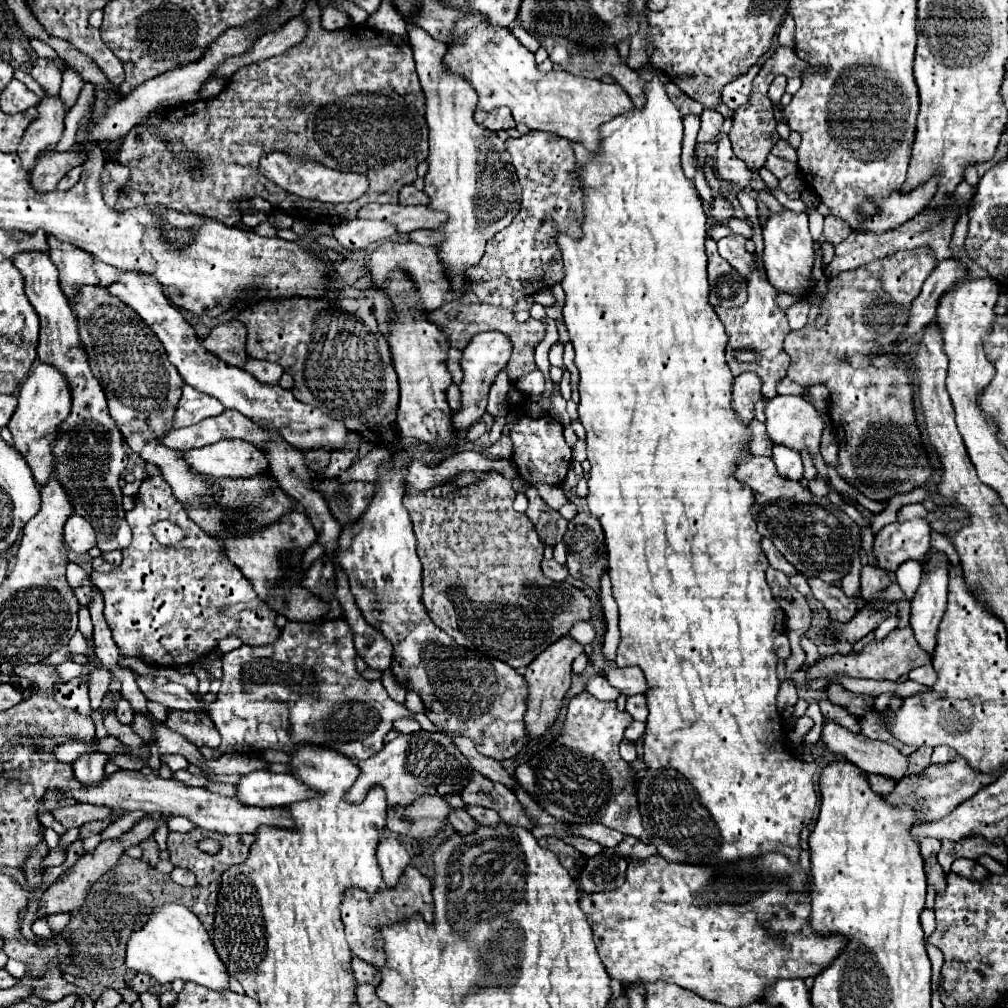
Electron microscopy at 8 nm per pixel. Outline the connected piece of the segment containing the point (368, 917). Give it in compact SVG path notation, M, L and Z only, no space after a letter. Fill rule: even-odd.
M414 866L406 868L406 872L400 878L396 888L380 890L378 894L372 894L372 900L370 900L368 892L354 890L342 902L342 922L346 926L346 940L348 940L352 954L362 958L364 962L372 964L374 968L384 966L384 938L382 938L380 930L384 926L392 926L402 920L410 920L416 914L420 914L428 924L432 924L432 918L434 918L432 882L426 876L422 876Z

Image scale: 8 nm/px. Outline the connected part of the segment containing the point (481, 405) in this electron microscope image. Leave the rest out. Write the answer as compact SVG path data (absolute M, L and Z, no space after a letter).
M492 330L492 332L480 332L474 334L470 344L464 348L464 356L462 356L462 370L464 370L464 380L460 384L460 392L462 392L462 408L458 412L452 414L452 424L456 430L462 428L470 428L484 412L486 412L486 404L488 404L488 390L496 378L496 374L508 364L512 352L512 342L506 334Z

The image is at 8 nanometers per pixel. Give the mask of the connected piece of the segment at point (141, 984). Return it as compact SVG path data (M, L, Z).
M136 974L136 976L128 982L128 988L132 988L138 996L140 996L142 992L146 992L148 986L150 986L150 978L148 978L148 974Z

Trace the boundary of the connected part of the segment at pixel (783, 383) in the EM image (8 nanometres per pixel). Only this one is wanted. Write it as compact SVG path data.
M790 378L780 380L780 382L776 384L776 390L778 390L778 394L800 394L800 392L802 392L802 388L800 388L796 382L792 382Z

